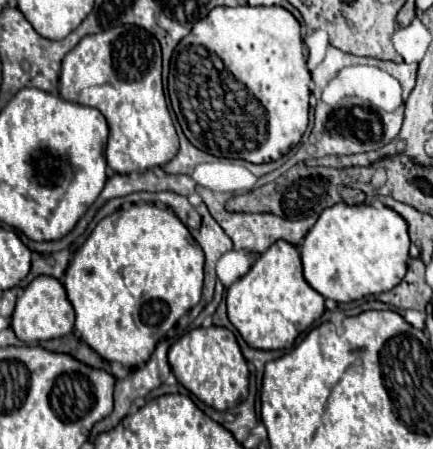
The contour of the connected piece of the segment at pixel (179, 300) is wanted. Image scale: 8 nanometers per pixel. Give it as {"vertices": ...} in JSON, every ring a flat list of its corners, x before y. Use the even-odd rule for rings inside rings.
{"vertices":[[139,203,131,209,121,209,107,215,95,225,87,241,73,255,63,277,67,299,75,309,75,331,81,341,85,341,101,359,109,363,117,361,127,369,145,365,159,339,175,327,179,317,199,303,203,263,203,249,172,210,155,207,153,203]]}

